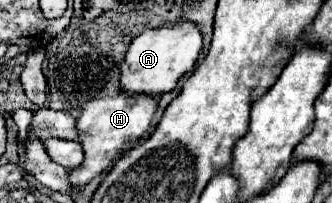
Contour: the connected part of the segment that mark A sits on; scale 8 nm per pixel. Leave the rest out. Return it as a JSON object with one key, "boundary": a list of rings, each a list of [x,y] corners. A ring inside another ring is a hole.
{"boundary":[[[177,22],[173,26],[145,30],[133,42],[129,44],[125,52],[125,60],[121,64],[121,90],[129,96],[147,94],[147,96],[159,96],[165,92],[171,92],[179,78],[193,70],[197,56],[201,52],[201,32],[191,22]]]}

